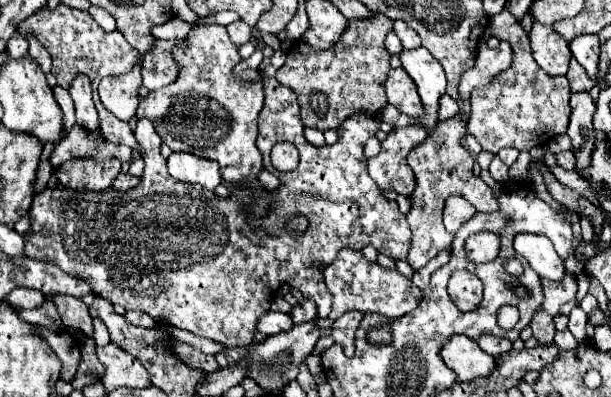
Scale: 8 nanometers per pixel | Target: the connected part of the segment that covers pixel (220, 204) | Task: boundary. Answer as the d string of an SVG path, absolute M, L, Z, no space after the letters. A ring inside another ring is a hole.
M263 78L263 86L265 106L259 114L257 146L263 154L263 166L281 180L281 186L269 194L269 208L265 216L259 218L257 226L249 224L245 212L255 200L249 188L237 186L231 190L231 196L221 198L199 184L173 180L167 172L167 160L161 156L161 138L157 136L153 124L149 120L137 120L133 136L143 148L145 160L141 182L125 192L113 188L101 192L45 188L33 198L29 210L31 228L23 234L25 256L57 264L63 272L85 280L95 294L105 296L113 304L119 304L127 310L143 310L157 324L169 324L187 330L195 336L215 340L227 348L245 348L253 342L257 318L263 314L263 308L269 308L269 300L283 282L291 284L305 298L317 304L317 318L327 318L333 298L329 296L329 290L323 282L323 272L317 270L317 266L327 266L341 248L361 250L365 246L375 246L377 252L393 260L405 260L411 246L411 228L405 216L399 212L397 202L387 200L367 174L363 144L379 132L381 122L377 118L363 116L361 112L351 114L339 126L339 140L333 146L317 148L303 140L303 124L293 90L285 88L275 78ZM277 142L291 142L299 148L301 162L297 170L279 172L273 168L269 154ZM291 214L303 214L309 218L309 230L305 234L285 230L285 222Z

